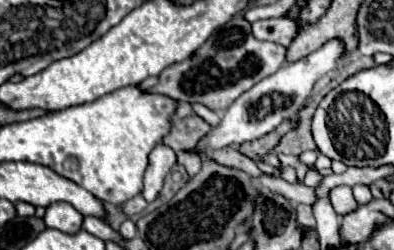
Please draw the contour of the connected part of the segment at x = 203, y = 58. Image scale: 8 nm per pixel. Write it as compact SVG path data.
M233 16L223 28L215 30L193 56L165 68L159 74L159 84L151 88L151 92L167 94L187 104L203 104L213 112L225 110L259 80L277 72L285 64L285 54L285 46L257 40L249 30L249 22L243 16Z

